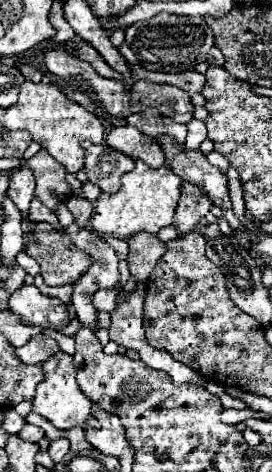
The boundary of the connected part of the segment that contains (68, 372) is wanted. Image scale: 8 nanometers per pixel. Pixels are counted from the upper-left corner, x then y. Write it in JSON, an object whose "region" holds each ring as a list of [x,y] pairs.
{"region":[[[59,352],[59,354],[55,354],[55,358],[49,358],[47,362],[41,364],[45,378],[37,386],[37,394],[33,398],[33,412],[47,418],[59,430],[87,425],[98,429],[99,421],[91,416],[91,400],[79,390],[79,386],[75,382],[75,368],[71,362],[73,362],[73,358],[69,354]]]}

